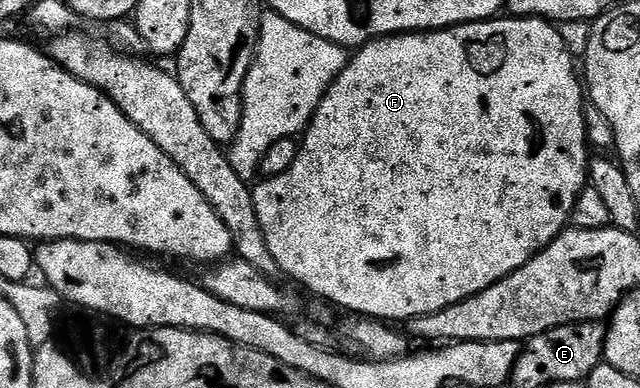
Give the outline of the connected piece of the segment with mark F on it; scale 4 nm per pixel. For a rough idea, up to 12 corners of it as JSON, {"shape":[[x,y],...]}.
{"shape":[[558,27],[372,38],[253,188],[284,277],[409,322],[589,184]]}

